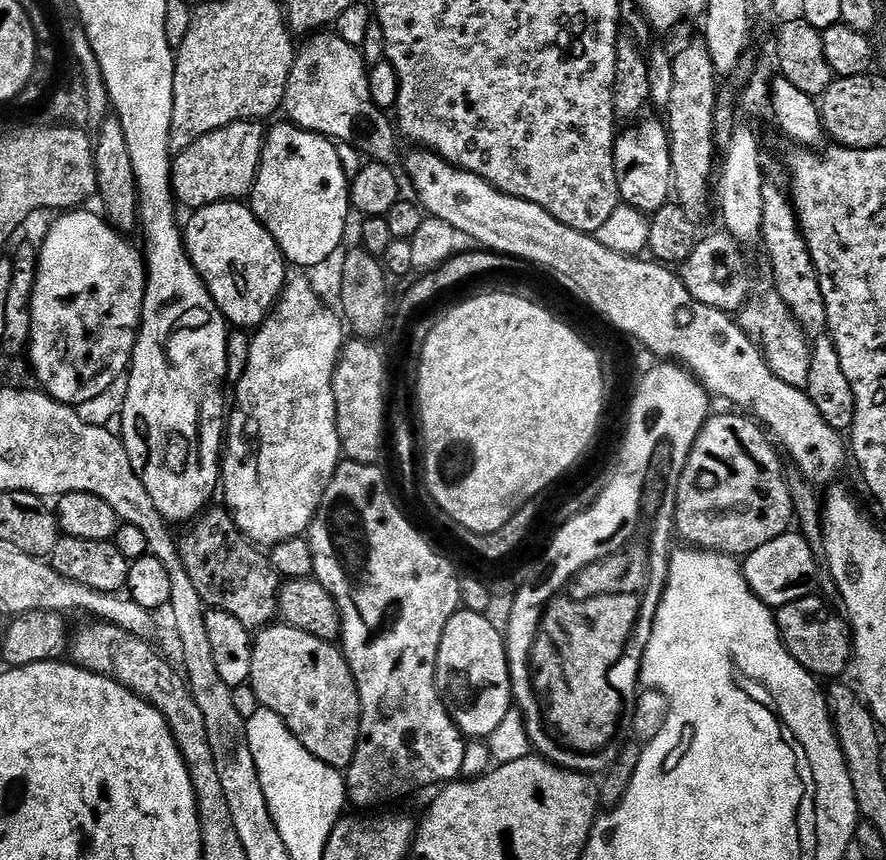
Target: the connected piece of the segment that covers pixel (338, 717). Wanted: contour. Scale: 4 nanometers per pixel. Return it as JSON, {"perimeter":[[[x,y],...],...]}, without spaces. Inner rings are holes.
{"perimeter":[[[273,622],[255,633],[252,670],[260,675],[259,703],[284,719],[292,737],[311,756],[325,762],[355,758],[361,733],[360,695],[352,669],[335,643]]]}

